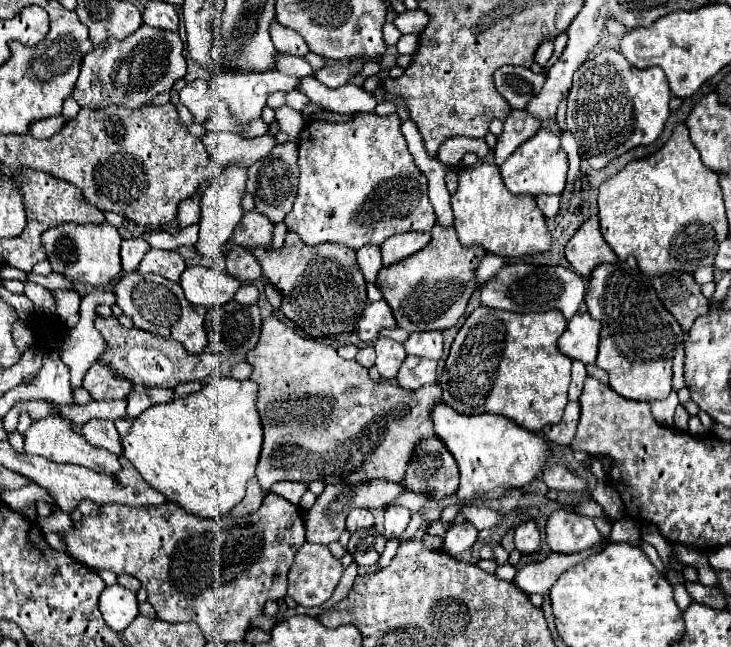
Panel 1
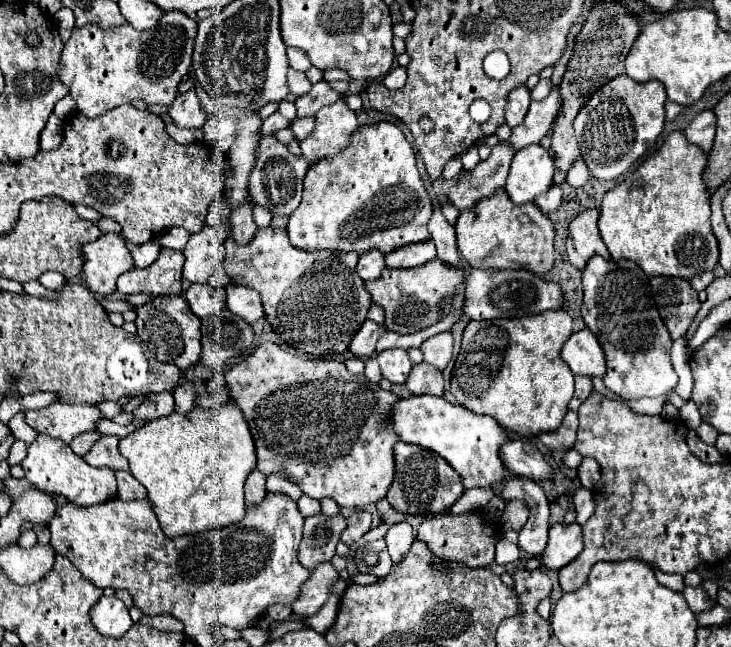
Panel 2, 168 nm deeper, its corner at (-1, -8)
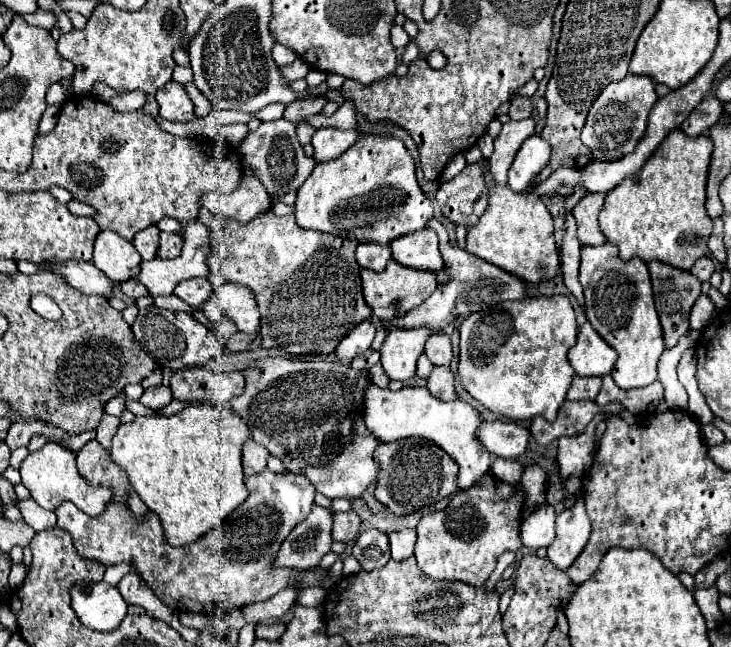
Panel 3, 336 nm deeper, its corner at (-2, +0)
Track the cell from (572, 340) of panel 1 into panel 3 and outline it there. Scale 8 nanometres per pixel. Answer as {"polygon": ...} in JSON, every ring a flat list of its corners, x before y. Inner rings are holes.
{"polygon":[[587,321,579,329,577,345,569,349,569,363,581,377,603,377,617,361,617,351]]}

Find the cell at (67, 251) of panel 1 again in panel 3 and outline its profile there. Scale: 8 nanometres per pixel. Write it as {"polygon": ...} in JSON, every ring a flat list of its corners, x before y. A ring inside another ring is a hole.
{"polygon":[[101,231,95,239,93,265,99,267,109,279,123,283,139,273,141,255,135,251,133,243,123,239,115,231]]}

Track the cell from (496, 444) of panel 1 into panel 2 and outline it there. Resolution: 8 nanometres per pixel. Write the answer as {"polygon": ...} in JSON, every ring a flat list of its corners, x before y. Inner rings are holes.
{"polygon":[[412,395,408,399,402,399,390,411,390,421,402,441,420,445,444,457,462,477,464,489,474,489,474,487,486,489,496,483,506,483,510,477,508,467,502,463,498,455,508,435,494,417,474,415,460,405,452,405,444,397,434,397,434,395,414,397]]}

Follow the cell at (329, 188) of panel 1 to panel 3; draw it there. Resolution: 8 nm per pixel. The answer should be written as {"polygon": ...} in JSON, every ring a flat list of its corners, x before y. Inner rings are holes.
{"polygon":[[363,135,341,157,317,163,295,201,299,227,355,237,359,243,387,245,401,235,421,231,431,217,433,205,417,185,413,157,393,137]]}

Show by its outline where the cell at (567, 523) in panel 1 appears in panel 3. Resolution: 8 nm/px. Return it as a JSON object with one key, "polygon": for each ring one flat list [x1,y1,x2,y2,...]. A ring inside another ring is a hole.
{"polygon":[[577,499,573,507,565,509,557,517,557,537,549,545,547,559,563,571,569,569,583,551,583,547,587,545,589,533,591,533,591,521,587,517,583,499]]}

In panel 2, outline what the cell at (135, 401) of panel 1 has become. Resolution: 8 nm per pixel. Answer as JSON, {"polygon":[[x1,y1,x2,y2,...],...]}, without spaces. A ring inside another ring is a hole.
{"polygon":[[156,393,156,395,148,395,144,399,144,403,134,409,134,417,150,421,150,419,166,417,172,411,174,411,174,397,172,397,172,393]]}

